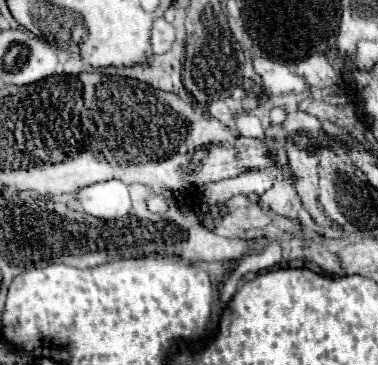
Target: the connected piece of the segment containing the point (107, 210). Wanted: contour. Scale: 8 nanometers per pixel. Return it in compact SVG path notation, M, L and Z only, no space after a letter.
M107 180L107 182L85 186L75 192L75 200L79 202L85 214L103 220L121 218L131 208L127 184L123 184L121 180Z

